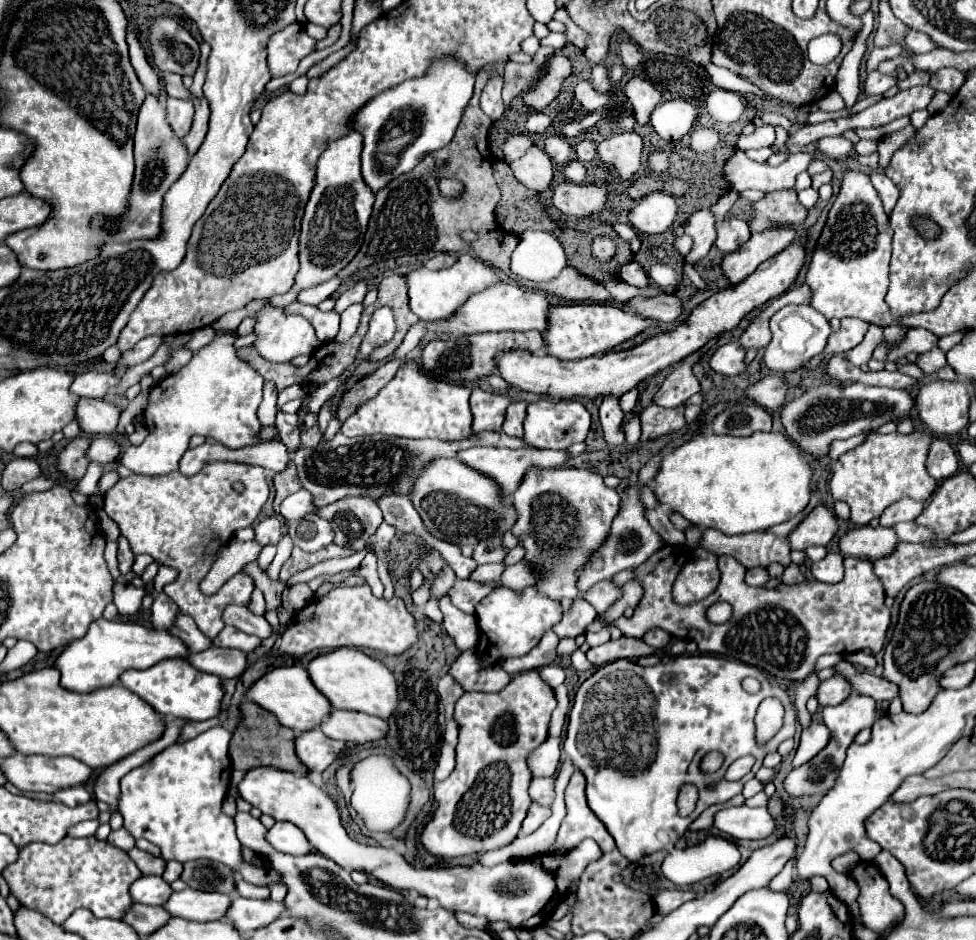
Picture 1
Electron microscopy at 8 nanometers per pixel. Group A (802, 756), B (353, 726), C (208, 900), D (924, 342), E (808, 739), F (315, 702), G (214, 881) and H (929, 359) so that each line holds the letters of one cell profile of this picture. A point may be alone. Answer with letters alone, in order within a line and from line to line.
A E
B
C
D
F
G
H

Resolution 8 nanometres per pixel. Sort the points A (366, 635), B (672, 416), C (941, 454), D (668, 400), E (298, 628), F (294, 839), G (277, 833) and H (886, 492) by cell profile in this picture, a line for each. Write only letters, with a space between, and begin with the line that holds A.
A E
B
C
D
F G
H

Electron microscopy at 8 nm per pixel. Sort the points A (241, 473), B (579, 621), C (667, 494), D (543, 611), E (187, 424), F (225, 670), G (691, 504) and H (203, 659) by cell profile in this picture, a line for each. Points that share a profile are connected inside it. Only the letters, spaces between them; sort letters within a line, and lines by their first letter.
A
B
C G
D
E
F H

